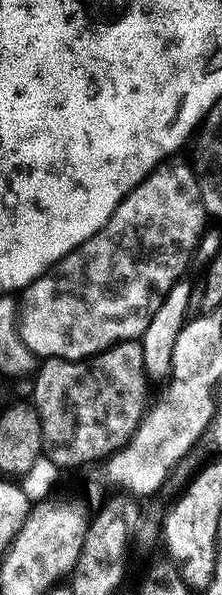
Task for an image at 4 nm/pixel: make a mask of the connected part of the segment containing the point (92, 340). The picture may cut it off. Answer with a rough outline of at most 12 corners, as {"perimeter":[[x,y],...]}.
{"perimeter":[[165,160],[22,291],[37,359],[142,338],[206,229]]}

